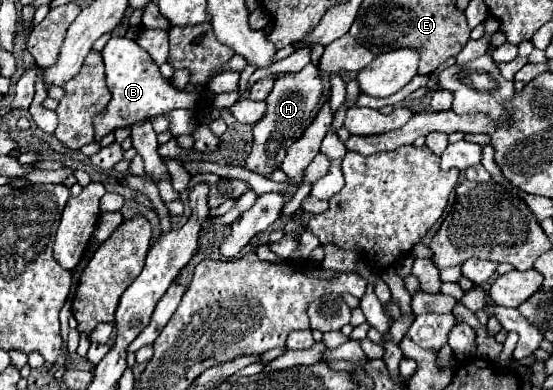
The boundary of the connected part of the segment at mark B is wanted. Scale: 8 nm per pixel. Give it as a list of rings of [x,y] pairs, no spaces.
[[[111,37],[101,51],[107,75],[107,87],[111,91],[111,101],[105,107],[103,115],[93,117],[95,141],[99,143],[107,133],[113,133],[121,127],[131,127],[137,121],[147,121],[151,117],[169,113],[173,109],[195,109],[201,99],[197,93],[177,91],[171,81],[163,79],[159,73],[159,65],[145,53],[133,39],[127,37]]]

